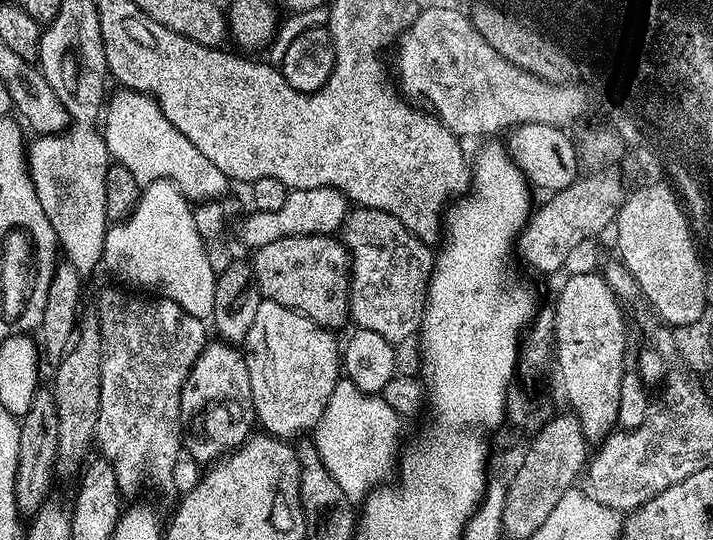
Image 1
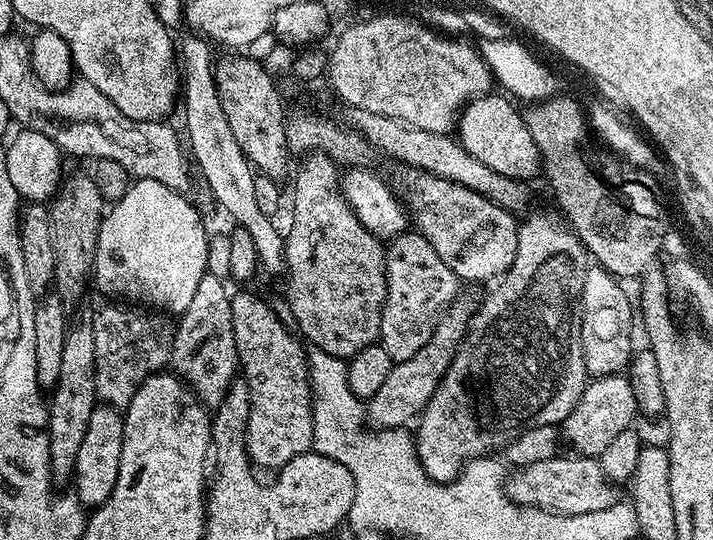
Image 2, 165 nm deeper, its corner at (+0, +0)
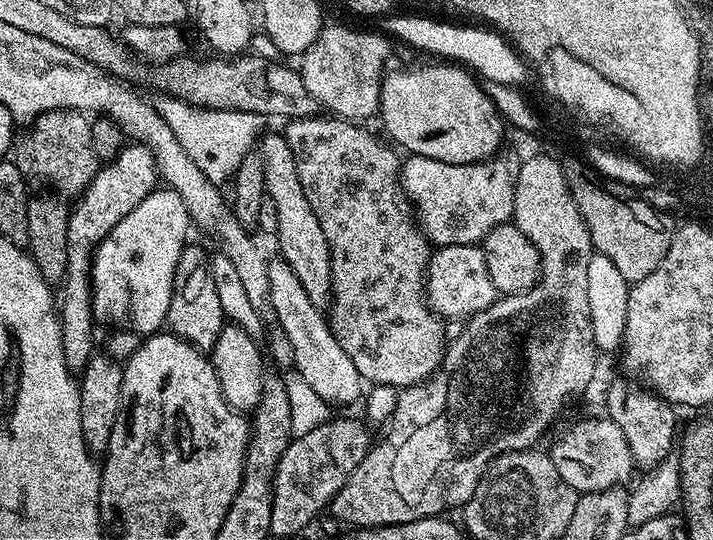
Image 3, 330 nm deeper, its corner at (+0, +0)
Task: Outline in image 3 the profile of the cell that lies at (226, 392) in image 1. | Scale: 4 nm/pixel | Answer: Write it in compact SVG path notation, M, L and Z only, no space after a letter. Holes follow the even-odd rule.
M193 242L185 243L176 267L176 284L172 288L170 310L166 321L173 336L181 336L188 344L195 344L201 352L211 353L218 334L224 329L226 317L222 302L218 302L218 290L214 290L214 274L209 253L204 253Z

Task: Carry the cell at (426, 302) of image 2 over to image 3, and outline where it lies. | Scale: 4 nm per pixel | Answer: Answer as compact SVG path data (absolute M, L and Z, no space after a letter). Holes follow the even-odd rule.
M445 244L431 253L426 273L426 303L437 316L471 318L498 299L490 278L483 247L474 244Z

